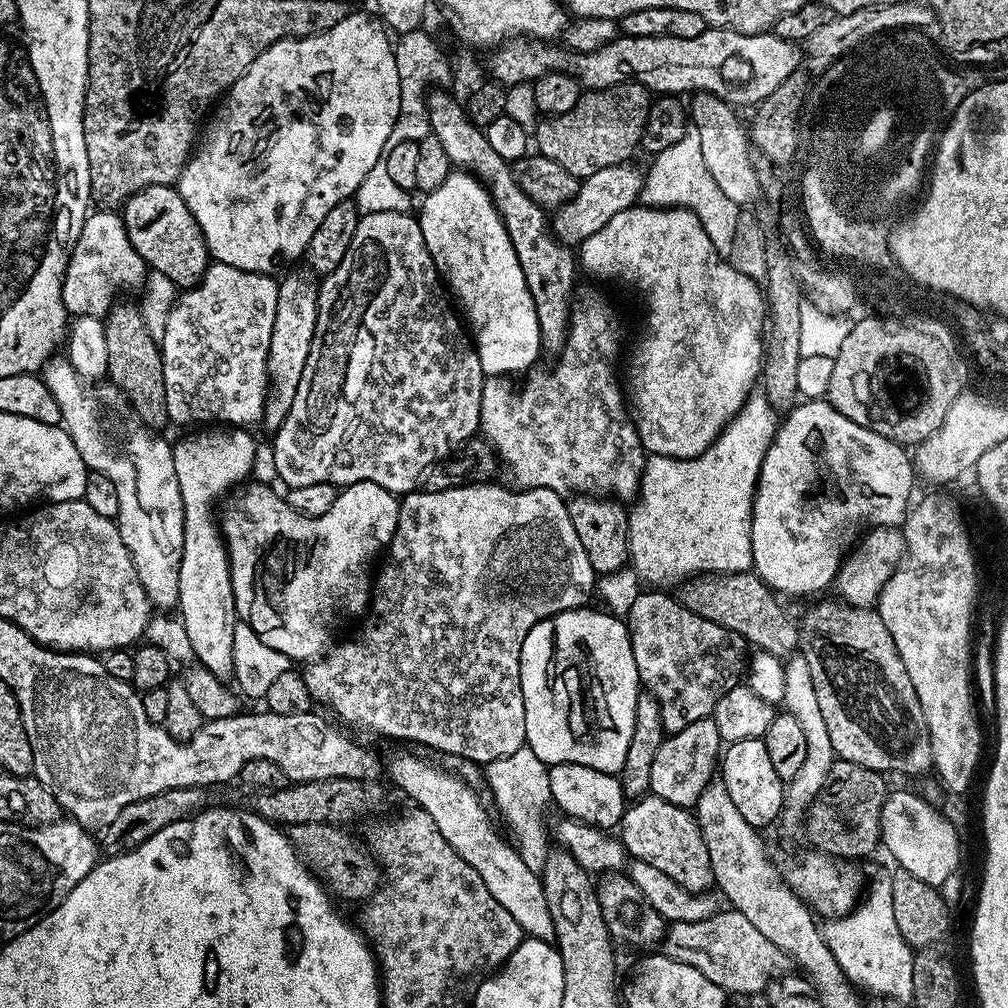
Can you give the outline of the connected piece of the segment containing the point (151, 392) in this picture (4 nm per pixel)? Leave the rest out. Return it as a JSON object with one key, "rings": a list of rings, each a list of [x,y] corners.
{"rings":[[[113,303],[108,309],[108,315],[103,317],[103,322],[109,359],[107,379],[126,394],[130,406],[142,423],[153,430],[160,430],[163,424],[169,423],[162,358],[159,345],[146,331],[139,307],[135,303]]]}

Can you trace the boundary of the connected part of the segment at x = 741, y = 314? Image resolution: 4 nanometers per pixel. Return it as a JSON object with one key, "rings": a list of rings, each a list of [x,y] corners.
{"rings":[[[633,206],[628,209],[622,210],[621,213],[615,214],[614,218],[611,218],[610,222],[606,223],[606,226],[602,226],[600,230],[591,234],[588,238],[582,241],[578,245],[578,260],[582,265],[583,271],[584,268],[589,272],[592,276],[601,276],[604,280],[621,280],[624,284],[633,284],[634,287],[637,288],[638,291],[644,295],[644,304],[648,307],[648,325],[644,328],[644,337],[641,338],[640,341],[636,344],[636,349],[632,352],[632,361],[628,364],[628,373],[623,373],[622,376],[622,388],[626,393],[626,404],[630,409],[630,415],[632,421],[634,422],[634,426],[638,430],[638,438],[642,442],[642,446],[644,447],[645,453],[655,454],[658,456],[671,456],[673,460],[689,460],[690,458],[694,458],[695,456],[701,456],[703,452],[707,450],[709,446],[717,438],[720,437],[720,432],[722,429],[731,422],[735,416],[738,414],[738,410],[740,407],[748,401],[748,397],[753,395],[754,388],[752,388],[752,383],[757,383],[758,377],[762,372],[762,365],[764,362],[764,337],[766,335],[766,296],[762,291],[761,285],[760,288],[755,279],[753,277],[747,276],[746,274],[742,274],[737,268],[735,268],[732,263],[730,263],[725,257],[721,256],[720,253],[714,250],[714,246],[710,242],[710,238],[706,234],[706,230],[702,226],[702,222],[698,219],[696,215],[688,208],[646,208],[643,206]]]}

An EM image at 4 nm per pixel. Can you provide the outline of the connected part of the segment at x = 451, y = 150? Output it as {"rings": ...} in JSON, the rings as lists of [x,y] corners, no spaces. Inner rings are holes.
{"rings":[[[433,87],[424,97],[431,135],[436,136],[438,142],[442,142],[446,158],[450,158],[453,166],[460,170],[471,170],[491,192],[498,214],[504,220],[506,230],[510,234],[514,254],[518,254],[518,262],[522,266],[530,298],[534,298],[534,310],[538,314],[540,347],[545,353],[559,354],[563,352],[568,337],[570,301],[577,287],[577,257],[573,249],[564,244],[553,232],[549,213],[540,208],[538,202],[534,202],[534,198],[526,195],[522,186],[518,186],[516,175],[512,172],[512,164],[492,149],[484,128],[473,124],[468,118],[465,105],[461,101],[459,104],[446,91],[448,90],[443,87]]]}

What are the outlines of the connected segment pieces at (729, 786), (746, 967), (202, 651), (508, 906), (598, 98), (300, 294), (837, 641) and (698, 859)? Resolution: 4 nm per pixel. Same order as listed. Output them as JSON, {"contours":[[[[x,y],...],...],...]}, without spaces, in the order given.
{"contours":[[[[763,739],[743,740],[727,745],[718,764],[718,776],[726,786],[726,794],[730,794],[738,814],[742,814],[742,818],[746,818],[746,822],[750,822],[752,828],[764,830],[767,824],[781,819],[786,784],[774,771]]],[[[718,910],[710,918],[702,918],[702,922],[672,922],[667,925],[667,935],[662,941],[663,955],[672,960],[686,962],[686,966],[694,966],[694,970],[702,970],[714,986],[724,989],[725,993],[741,992],[744,996],[752,996],[755,992],[763,993],[771,980],[787,973],[790,968],[790,957],[783,952],[770,938],[766,938],[746,918],[746,914],[735,910]]],[[[200,426],[189,432],[192,432],[189,436],[172,444],[174,474],[178,474],[184,507],[184,541],[178,570],[178,612],[190,637],[190,646],[194,646],[199,667],[210,670],[210,674],[219,680],[227,681],[232,676],[234,666],[234,630],[238,617],[228,565],[228,548],[224,544],[224,534],[220,531],[214,509],[225,493],[251,477],[258,440],[244,426]]],[[[396,756],[392,765],[387,765],[386,772],[404,792],[413,796],[415,803],[434,818],[442,838],[454,846],[454,850],[474,870],[478,870],[478,878],[486,882],[486,890],[494,894],[498,906],[510,913],[510,918],[518,922],[525,937],[533,940],[555,941],[556,930],[550,918],[550,906],[546,906],[546,894],[540,876],[522,862],[519,852],[507,839],[500,837],[494,821],[488,817],[482,801],[476,797],[471,783],[460,779],[451,771],[445,770],[439,763],[431,764],[420,756]]],[[[619,84],[585,91],[574,106],[557,116],[545,115],[534,127],[534,148],[577,178],[615,164],[628,164],[638,152],[654,96],[641,84]]],[[[292,272],[279,281],[278,310],[274,310],[274,334],[270,334],[268,355],[268,397],[264,403],[262,428],[275,434],[290,414],[290,402],[302,382],[302,370],[306,366],[306,354],[310,354],[310,342],[314,338],[314,326],[318,322],[318,284],[311,275]]],[[[820,602],[800,618],[800,655],[806,658],[814,694],[837,759],[883,774],[930,772],[933,750],[917,691],[879,611],[844,602]]],[[[651,794],[641,796],[625,807],[618,825],[618,839],[632,860],[658,866],[662,874],[670,874],[670,878],[674,878],[674,882],[681,884],[688,892],[707,892],[713,887],[710,854],[706,854],[706,842],[702,842],[700,827],[689,809]]]]}

